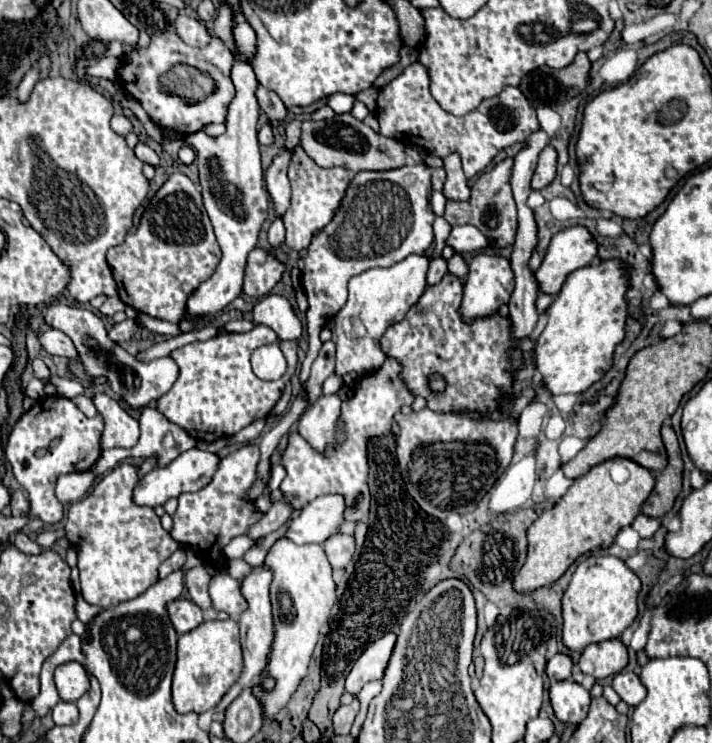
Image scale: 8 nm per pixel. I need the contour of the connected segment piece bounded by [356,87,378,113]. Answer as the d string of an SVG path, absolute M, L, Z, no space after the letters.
M370 87L370 89L360 91L360 93L356 95L356 99L362 101L362 103L368 107L370 113L374 113L374 109L376 109L376 97L378 97L378 89L376 89L376 87Z

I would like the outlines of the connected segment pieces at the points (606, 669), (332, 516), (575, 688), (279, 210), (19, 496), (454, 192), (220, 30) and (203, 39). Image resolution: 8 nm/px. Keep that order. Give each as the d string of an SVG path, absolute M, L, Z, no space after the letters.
M610 639L602 643L588 645L580 659L578 667L584 675L592 675L594 679L606 679L610 675L620 673L628 663L628 651L620 639Z
M322 495L308 503L302 513L292 519L286 539L290 541L320 541L324 543L344 523L344 497Z
M572 679L554 681L550 685L550 703L562 723L578 725L590 709L590 693Z
M278 153L266 171L264 187L270 195L274 217L282 217L290 205L290 183L286 175L288 163L290 163L290 153Z
M16 489L12 493L10 505L12 505L12 515L24 515L28 511L28 499L26 499L26 495L20 489Z
M454 151L444 157L444 169L446 169L446 181L444 181L444 197L450 201L466 201L470 199L470 187L468 179L462 171L460 155Z
M222 1L222 5L218 7L218 16L214 19L214 34L228 45L228 49L232 53L234 52L234 41L232 38L234 25L234 9L228 7L228 3Z
M178 15L174 25L176 25L178 37L184 43L188 43L192 47L204 47L206 43L210 43L210 33L198 19L188 17L188 15Z

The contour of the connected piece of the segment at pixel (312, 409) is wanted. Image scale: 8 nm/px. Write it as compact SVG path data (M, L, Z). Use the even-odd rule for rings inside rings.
M322 395L316 403L312 403L298 421L298 433L318 451L324 451L330 443L340 443L344 433L338 431L340 417L340 397L338 395Z

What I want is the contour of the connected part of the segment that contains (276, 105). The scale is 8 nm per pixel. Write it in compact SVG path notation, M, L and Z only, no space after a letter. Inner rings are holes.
M258 85L258 89L256 89L256 99L258 99L260 109L268 115L270 121L284 121L284 119L286 119L288 109L284 107L282 99L280 99L274 91Z

